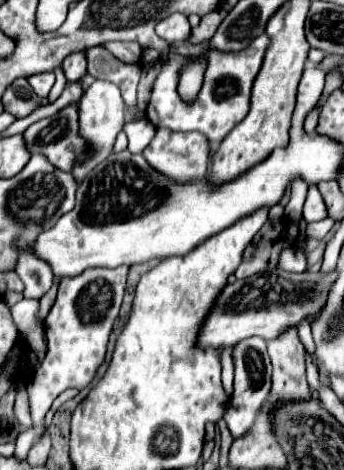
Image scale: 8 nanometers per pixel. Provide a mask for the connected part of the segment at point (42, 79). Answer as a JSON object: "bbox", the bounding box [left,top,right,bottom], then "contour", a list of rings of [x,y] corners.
{"bbox":[29,71,55,97],"contour":[[[51,71],[37,73],[37,75],[29,77],[29,85],[35,89],[35,93],[39,97],[47,97],[49,91],[51,91],[51,87],[53,87],[53,83],[55,83],[55,75]]]}

